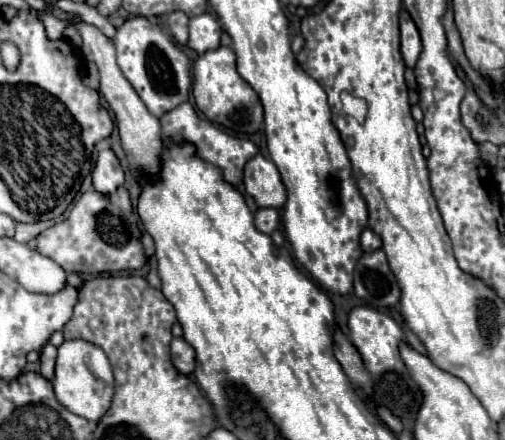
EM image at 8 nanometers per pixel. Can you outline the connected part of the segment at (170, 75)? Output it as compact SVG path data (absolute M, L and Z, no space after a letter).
M135 16L129 18L115 36L117 48L117 64L125 78L131 82L147 110L161 118L165 112L177 108L179 104L187 102L191 76L189 76L189 58L177 48L169 36L165 36L157 26L153 26L147 18Z

